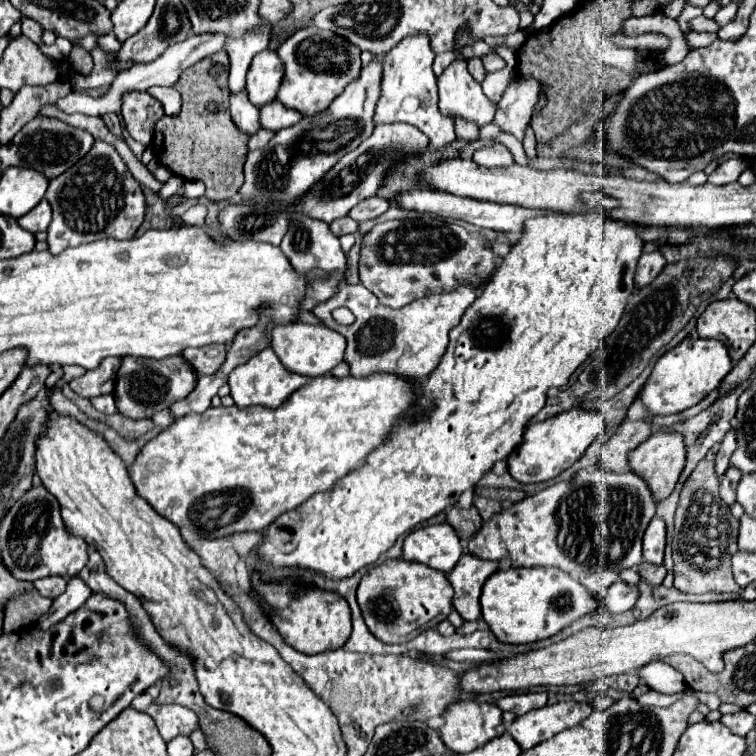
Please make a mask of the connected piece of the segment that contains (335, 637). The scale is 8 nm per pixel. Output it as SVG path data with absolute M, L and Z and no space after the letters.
M258 574L252 576L256 590L262 590L264 600L270 606L270 622L286 640L288 646L300 650L302 654L320 654L326 650L342 648L352 634L352 620L348 602L336 592L324 592L316 588L300 588L290 582L282 584L264 584Z

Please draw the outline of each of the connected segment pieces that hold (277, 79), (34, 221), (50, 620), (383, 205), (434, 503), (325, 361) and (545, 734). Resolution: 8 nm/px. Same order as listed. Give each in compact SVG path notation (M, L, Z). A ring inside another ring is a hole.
M264 50L260 52L260 56L254 56L248 70L248 84L246 84L250 102L260 108L276 100L276 92L280 88L282 76L284 76L284 64L276 52Z
M44 198L32 212L28 212L28 216L22 216L22 218L18 220L18 224L20 224L24 230L32 232L32 234L46 230L46 228L50 226L50 222L52 222L52 208L50 208L50 204L48 204L46 198Z
M72 576L68 580L68 586L66 586L66 592L60 594L48 616L42 616L38 620L38 626L40 628L50 628L52 624L56 624L58 620L64 620L64 616L68 616L68 612L74 612L76 608L80 608L84 604L84 600L88 600L88 596L92 594L92 590L86 586L86 582L80 578L80 576Z
M372 196L372 198L356 204L356 208L352 208L352 212L348 216L352 216L356 222L364 222L364 220L372 220L372 218L378 218L380 214L384 214L388 210L388 206L390 206L390 202L386 198Z
M582 192L580 194L580 204L584 206L584 210L580 210L580 212L554 212L554 214L542 214L542 216L526 220L520 240L516 242L516 246L512 246L512 250L502 260L502 264L492 272L492 280L488 280L484 284L484 288L480 290L478 300L468 308L468 312L464 312L460 324L450 332L450 344L448 344L448 348L444 352L444 358L440 360L440 364L436 366L432 376L428 376L428 380L424 380L424 384L420 386L420 394L422 394L420 406L430 406L430 404L436 406L432 410L430 418L426 422L418 420L416 424L400 424L400 426L396 426L396 430L384 442L384 446L380 446L376 452L372 452L368 456L366 468L362 468L360 472L348 474L332 492L320 492L320 494L308 498L304 504L300 504L298 510L284 512L284 516L276 518L264 530L264 542L256 550L260 562L264 562L270 568L306 568L306 570L314 570L314 572L322 574L324 578L328 578L328 580L348 578L354 572L358 572L360 568L376 562L388 548L394 546L394 542L396 542L396 538L400 534L412 530L416 524L436 516L438 512L442 512L446 508L452 508L456 504L458 496L464 490L474 488L478 484L478 480L498 460L506 460L508 458L508 454L520 444L526 422L542 410L548 390L552 386L566 384L568 378L572 376L572 372L596 350L600 338L604 340L604 336L610 336L610 332L620 322L620 316L624 312L624 306L628 304L628 298L634 292L634 272L636 272L636 264L638 264L638 258L642 254L642 248L644 248L644 240L640 238L640 232L646 228L646 224L636 224L636 222L626 222L626 220L612 218L610 212L616 210L620 206L620 202L616 198L612 198L612 196L602 194L602 192Z
M294 324L294 326L276 326L272 330L272 348L278 352L280 362L298 374L304 376L320 376L328 374L336 364L344 360L346 340L338 332L326 326L312 326L312 324Z
M568 700L550 704L516 718L508 726L508 734L512 734L512 738L520 744L522 750L528 750L566 728L578 726L584 718L592 714L592 710L594 708L590 702Z

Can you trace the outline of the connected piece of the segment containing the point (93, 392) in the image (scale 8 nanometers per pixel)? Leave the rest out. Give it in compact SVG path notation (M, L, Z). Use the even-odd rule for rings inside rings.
M108 358L102 360L102 364L96 370L88 370L84 376L74 378L70 382L70 388L82 396L82 398L96 398L96 396L104 396L104 394L112 394L114 392L114 378L116 372L122 364L122 358Z

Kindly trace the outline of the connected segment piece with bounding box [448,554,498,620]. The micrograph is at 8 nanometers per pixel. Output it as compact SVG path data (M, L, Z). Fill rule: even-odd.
M464 554L452 568L448 580L454 588L454 608L464 620L480 618L480 590L490 574L498 570L498 562L482 560L472 554Z

